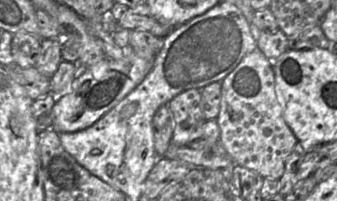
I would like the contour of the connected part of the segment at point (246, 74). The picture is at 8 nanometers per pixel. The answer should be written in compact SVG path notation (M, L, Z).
M259 49L244 56L221 81L220 110L216 122L220 129L219 140L235 165L254 170L263 178L281 178L286 159L298 140L284 121L277 101L272 61Z

